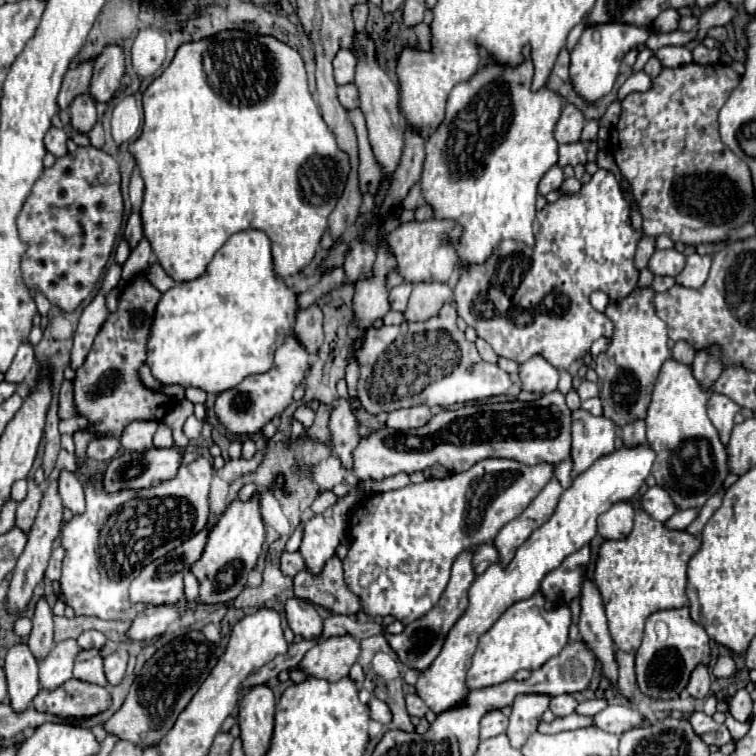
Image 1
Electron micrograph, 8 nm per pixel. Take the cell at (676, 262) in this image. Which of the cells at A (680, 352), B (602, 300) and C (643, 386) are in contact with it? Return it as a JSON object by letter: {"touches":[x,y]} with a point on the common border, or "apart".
{"A":"apart","B":"apart","C":{"touches":[664,275]}}

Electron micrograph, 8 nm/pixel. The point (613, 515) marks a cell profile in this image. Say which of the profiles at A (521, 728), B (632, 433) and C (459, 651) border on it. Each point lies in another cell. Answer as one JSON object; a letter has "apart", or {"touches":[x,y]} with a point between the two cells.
{"A":"apart","B":"apart","C":{"touches":[605,512]}}

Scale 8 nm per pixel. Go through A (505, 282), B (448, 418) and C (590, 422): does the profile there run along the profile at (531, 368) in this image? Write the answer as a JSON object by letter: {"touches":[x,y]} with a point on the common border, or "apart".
{"A":{"touches":[545,361]},"B":{"touches":[549,392]},"C":"apart"}

